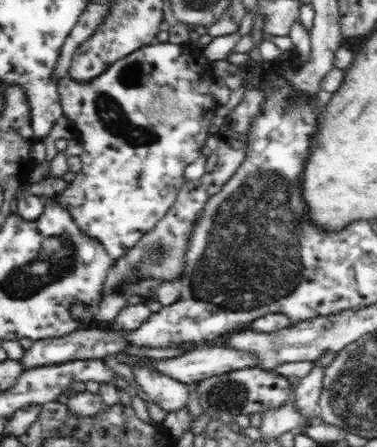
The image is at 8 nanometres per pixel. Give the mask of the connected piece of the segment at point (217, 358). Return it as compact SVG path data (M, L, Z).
M202 346L187 351L181 356L156 360L144 357L143 360L155 370L183 382L199 382L210 377L217 377L228 371L254 367L255 356L243 350L234 350L227 346Z

